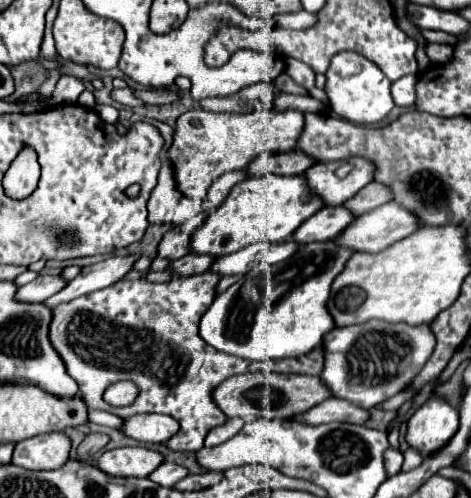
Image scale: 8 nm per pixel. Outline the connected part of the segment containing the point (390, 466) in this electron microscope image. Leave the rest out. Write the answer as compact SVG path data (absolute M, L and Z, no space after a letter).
M388 448L384 452L384 466L386 466L386 474L388 476L398 474L400 466L402 466L402 452L396 450L396 448Z

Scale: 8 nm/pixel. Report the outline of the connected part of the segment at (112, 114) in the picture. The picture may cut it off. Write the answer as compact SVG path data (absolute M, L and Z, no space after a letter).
M97 104L97 113L100 114L100 118L107 123L115 124L118 122L119 112L110 105Z

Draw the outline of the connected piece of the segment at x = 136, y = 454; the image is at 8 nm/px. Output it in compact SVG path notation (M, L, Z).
M126 446L126 448L106 450L98 458L96 466L100 470L106 470L106 474L110 476L144 478L152 474L162 462L164 462L164 456L156 450L148 450L142 446Z

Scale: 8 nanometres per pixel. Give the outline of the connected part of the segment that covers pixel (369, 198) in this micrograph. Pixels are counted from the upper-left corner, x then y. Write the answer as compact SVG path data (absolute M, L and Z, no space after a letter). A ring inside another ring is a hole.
M372 182L370 186L364 186L354 198L350 198L350 202L346 202L346 208L350 208L356 216L360 216L390 202L392 198L394 198L394 192L386 184Z

